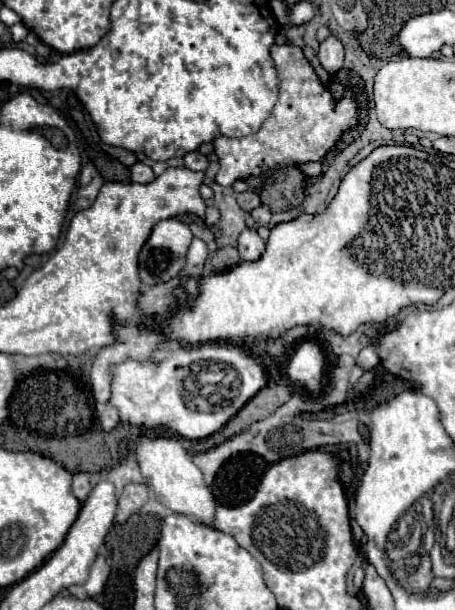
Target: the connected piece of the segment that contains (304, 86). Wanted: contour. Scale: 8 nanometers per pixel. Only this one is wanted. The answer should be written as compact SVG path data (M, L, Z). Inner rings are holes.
M273 45L269 49L277 77L279 77L279 97L273 107L271 117L261 125L257 133L247 137L213 139L215 153L219 157L221 169L217 173L219 185L231 185L237 179L247 179L249 175L265 175L279 165L299 165L305 161L321 161L325 153L337 143L343 131L357 125L357 103L349 91L345 91L339 103L333 101L327 87L317 79L317 73L303 57L303 51L295 45Z

